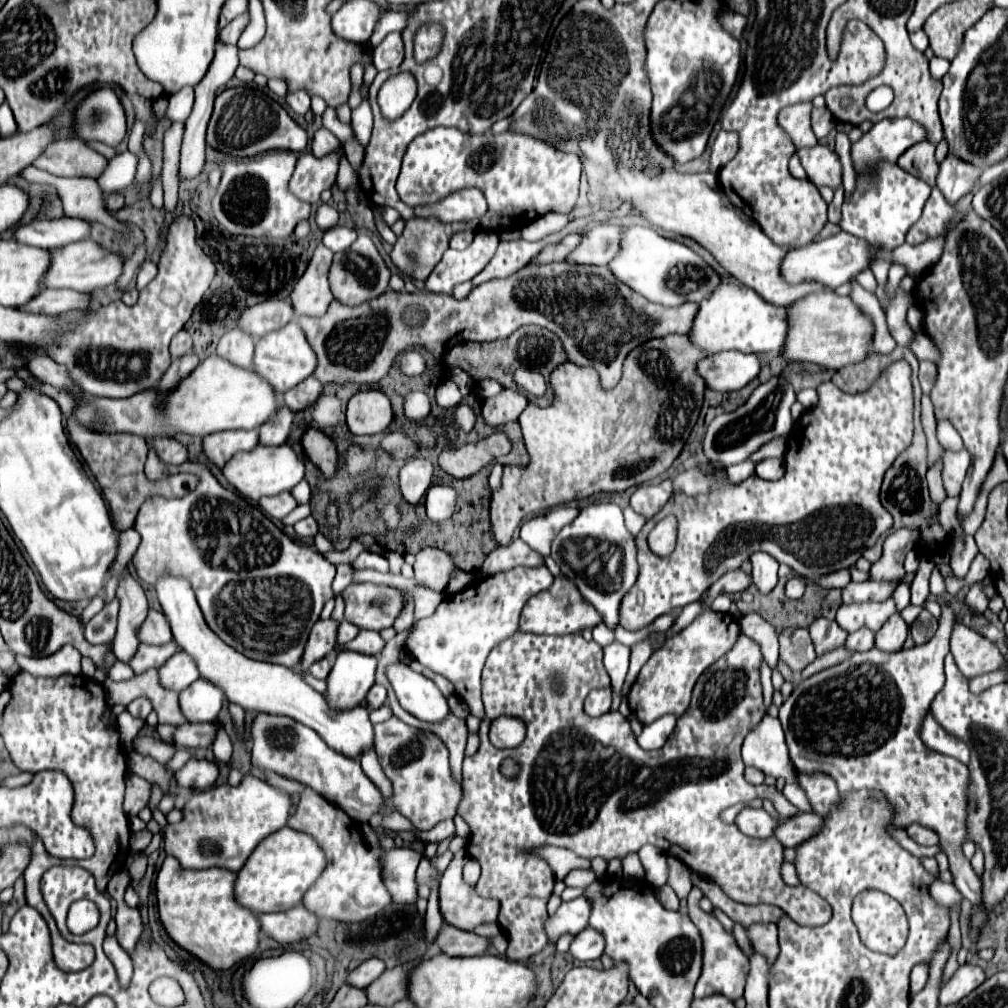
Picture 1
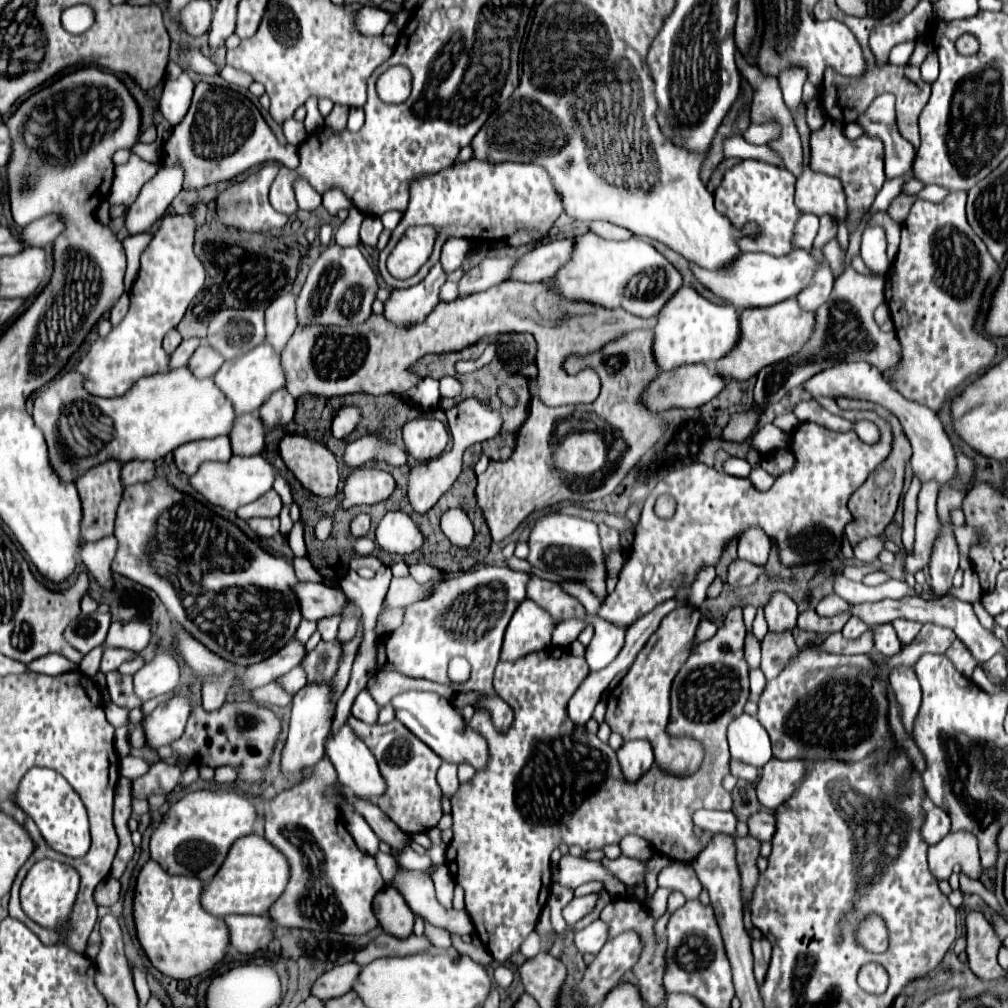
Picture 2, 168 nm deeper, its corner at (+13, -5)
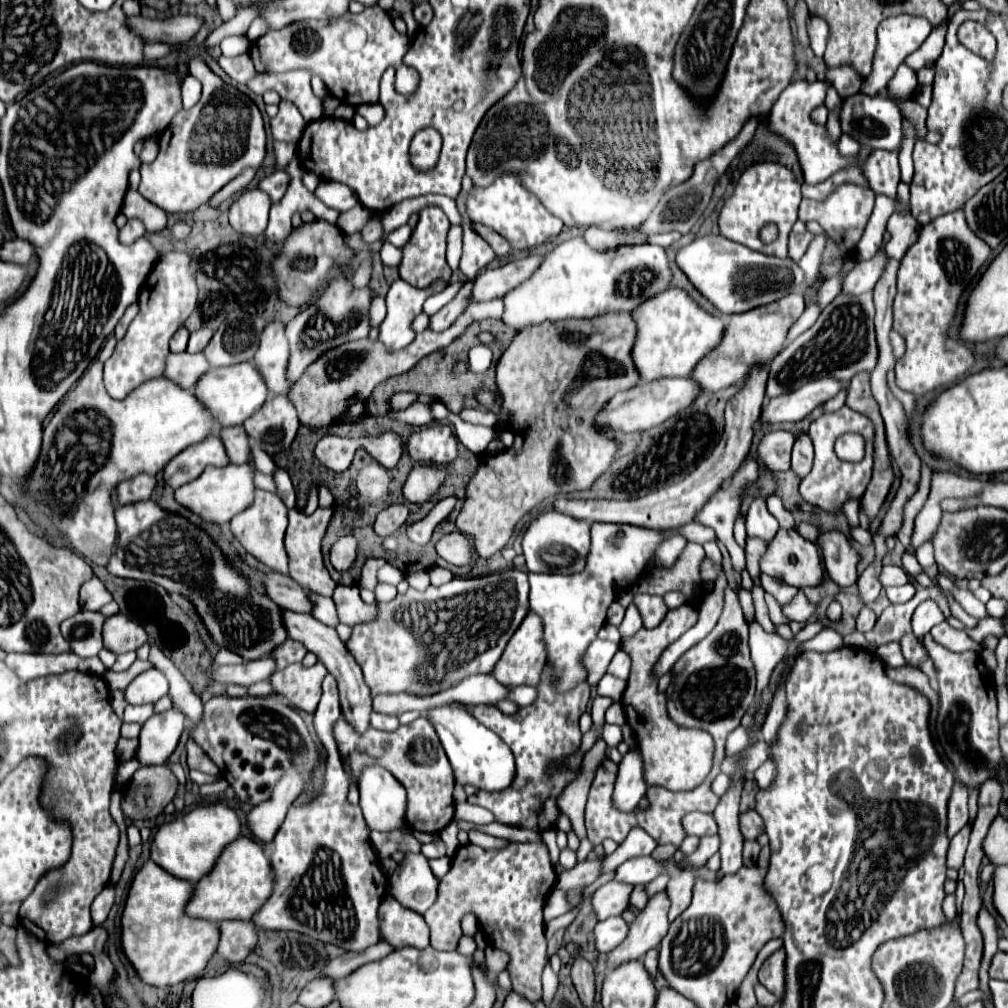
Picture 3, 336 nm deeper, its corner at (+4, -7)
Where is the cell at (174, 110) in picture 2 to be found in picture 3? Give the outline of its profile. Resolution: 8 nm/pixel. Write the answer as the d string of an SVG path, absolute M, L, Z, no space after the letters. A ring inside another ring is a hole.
M187 76L181 84L181 94L183 94L183 108L185 110L193 108L201 96L201 82L193 76Z

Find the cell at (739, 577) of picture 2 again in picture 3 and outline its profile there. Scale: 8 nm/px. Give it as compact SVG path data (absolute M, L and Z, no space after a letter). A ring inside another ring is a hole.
M785 528L773 538L773 544L759 560L759 568L763 574L775 576L795 588L817 586L823 578L815 544L805 540L797 530Z

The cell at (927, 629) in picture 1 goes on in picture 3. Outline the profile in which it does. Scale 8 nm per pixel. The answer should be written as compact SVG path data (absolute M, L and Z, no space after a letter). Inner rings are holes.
M927 600L927 602L919 604L917 610L915 610L915 614L913 614L913 622L911 622L913 624L913 634L921 640L933 626L941 624L943 620L945 620L945 616L937 608L937 604L931 602L931 600Z

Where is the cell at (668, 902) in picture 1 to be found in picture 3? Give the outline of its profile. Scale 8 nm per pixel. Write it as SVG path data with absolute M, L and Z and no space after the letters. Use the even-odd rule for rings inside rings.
M653 856L631 858L617 868L615 880L631 884L631 886L639 886L639 884L647 884L647 882L655 880L657 876L661 876L665 872L667 872L665 860L655 860Z

